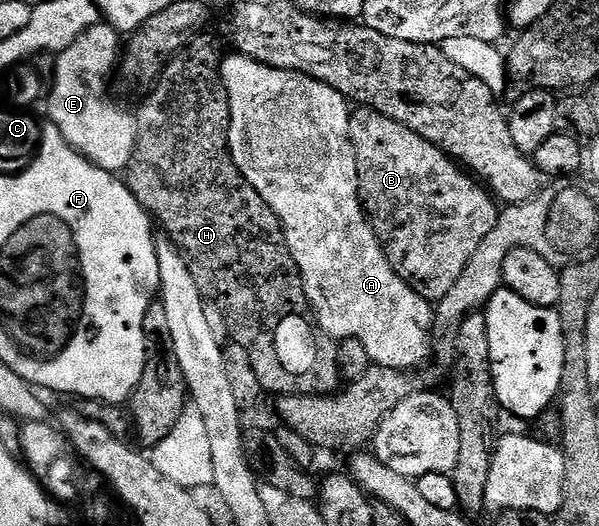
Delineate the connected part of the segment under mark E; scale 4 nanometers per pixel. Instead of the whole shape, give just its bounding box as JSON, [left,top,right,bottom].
[52,22,137,174]

